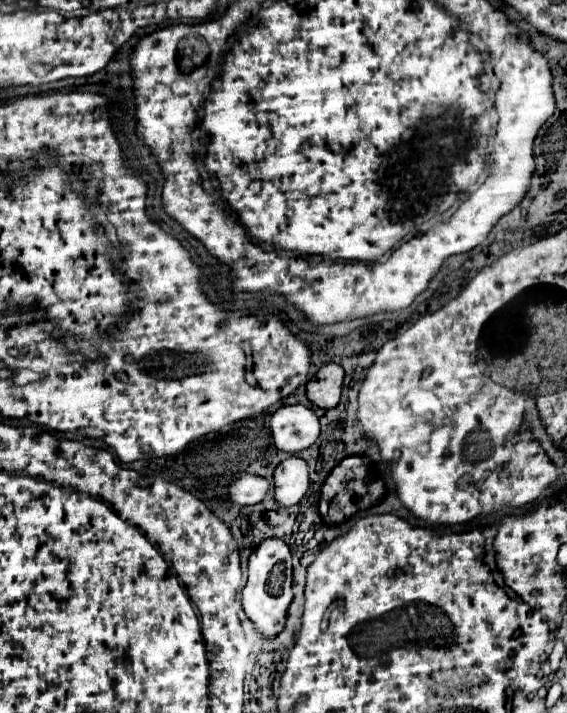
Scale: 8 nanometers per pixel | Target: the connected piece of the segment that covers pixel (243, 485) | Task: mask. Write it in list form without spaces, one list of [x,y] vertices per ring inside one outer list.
[[[244,474],[242,478],[238,478],[232,486],[230,486],[230,498],[240,504],[258,504],[264,500],[264,496],[268,494],[268,480],[262,476],[252,476],[252,474]]]

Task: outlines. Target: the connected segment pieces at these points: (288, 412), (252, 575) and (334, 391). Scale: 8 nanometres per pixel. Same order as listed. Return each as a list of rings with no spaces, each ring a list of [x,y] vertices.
[[[302,404],[278,408],[270,420],[270,428],[276,448],[290,454],[310,448],[320,436],[318,416]]]
[[[262,540],[248,558],[248,582],[242,590],[242,608],[262,636],[276,636],[284,628],[284,618],[292,602],[292,554],[284,540]]]
[[[338,364],[322,366],[306,384],[306,396],[318,408],[334,408],[342,394],[344,370]]]

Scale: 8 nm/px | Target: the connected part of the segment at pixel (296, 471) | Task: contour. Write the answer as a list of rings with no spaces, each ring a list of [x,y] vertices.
[[[298,456],[282,460],[274,470],[274,496],[282,506],[298,504],[308,492],[308,484],[308,464]]]

